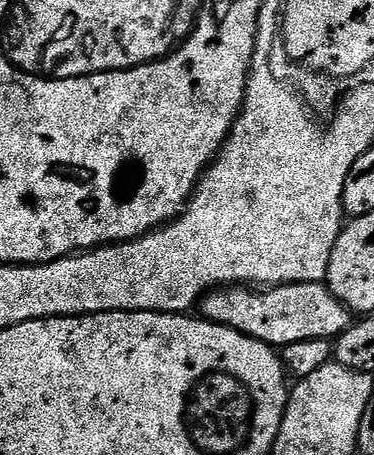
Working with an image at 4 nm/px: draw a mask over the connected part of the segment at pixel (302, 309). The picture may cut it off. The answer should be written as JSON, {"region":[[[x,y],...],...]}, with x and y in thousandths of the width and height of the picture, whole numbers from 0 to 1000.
{"region":[[[872,620],[754,622],[749,631],[717,631],[706,640],[620,626],[556,640],[537,659],[540,675],[540,699],[634,723],[738,767],[829,745],[893,749],[933,725],[944,708],[944,686],[877,635]]]}

